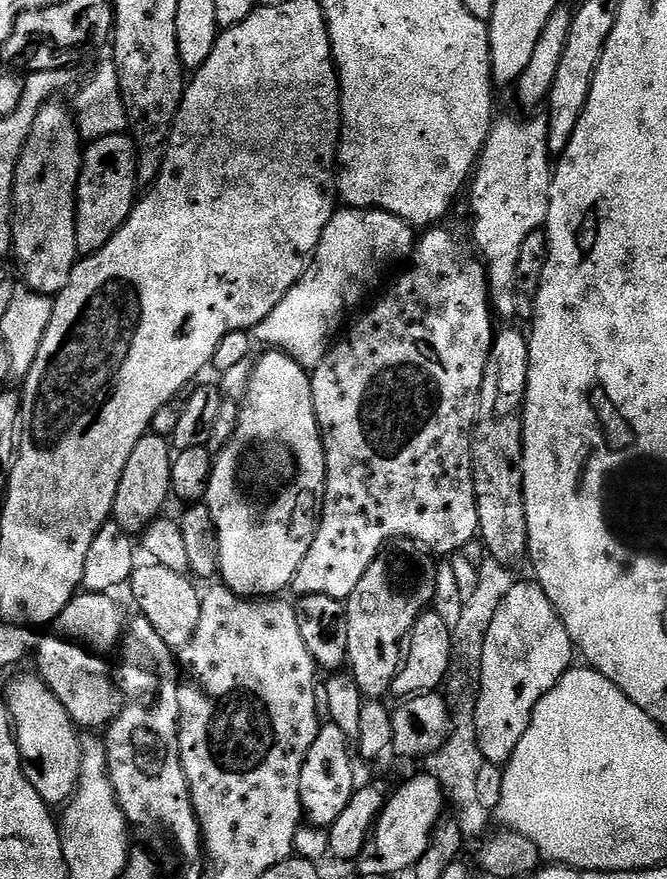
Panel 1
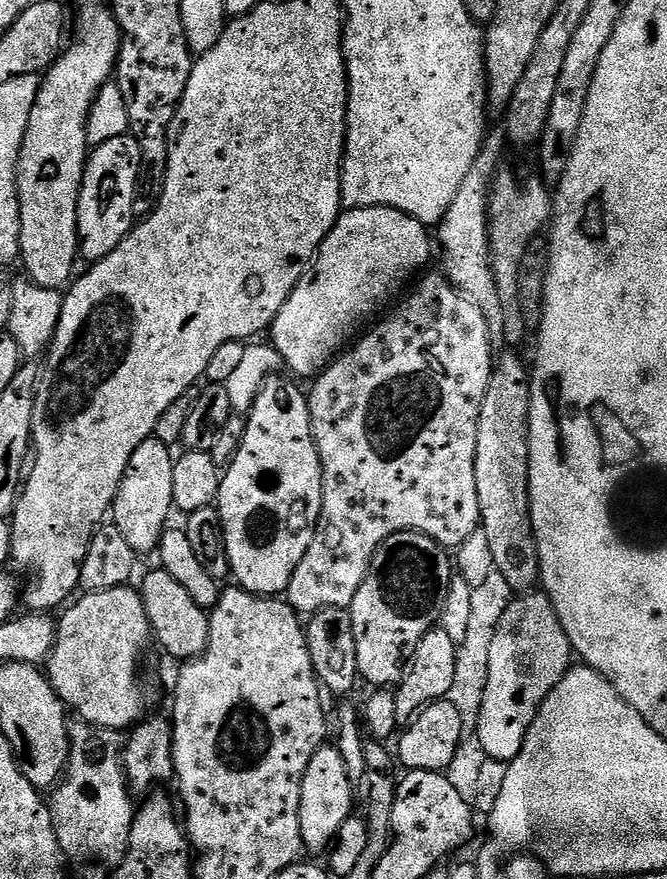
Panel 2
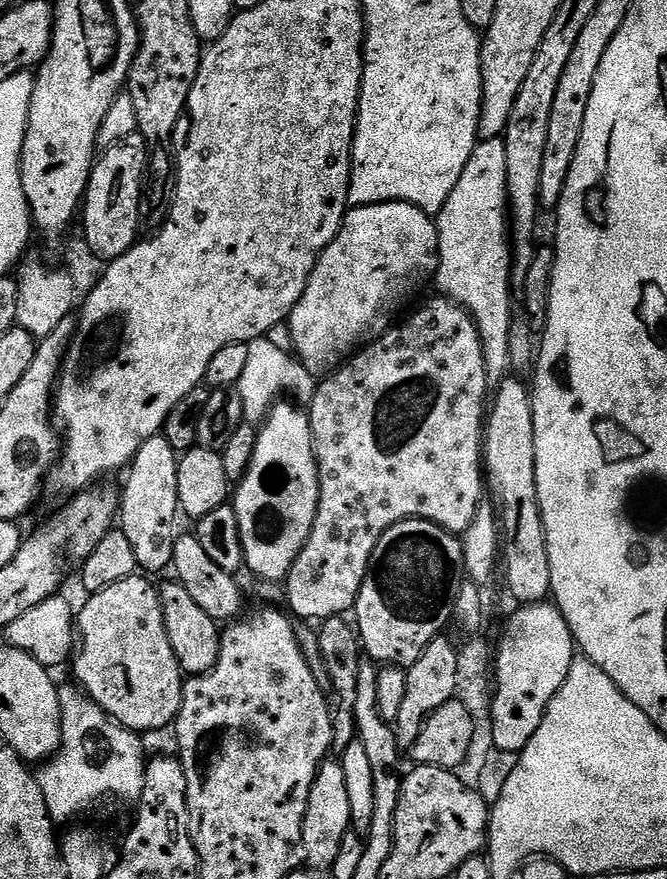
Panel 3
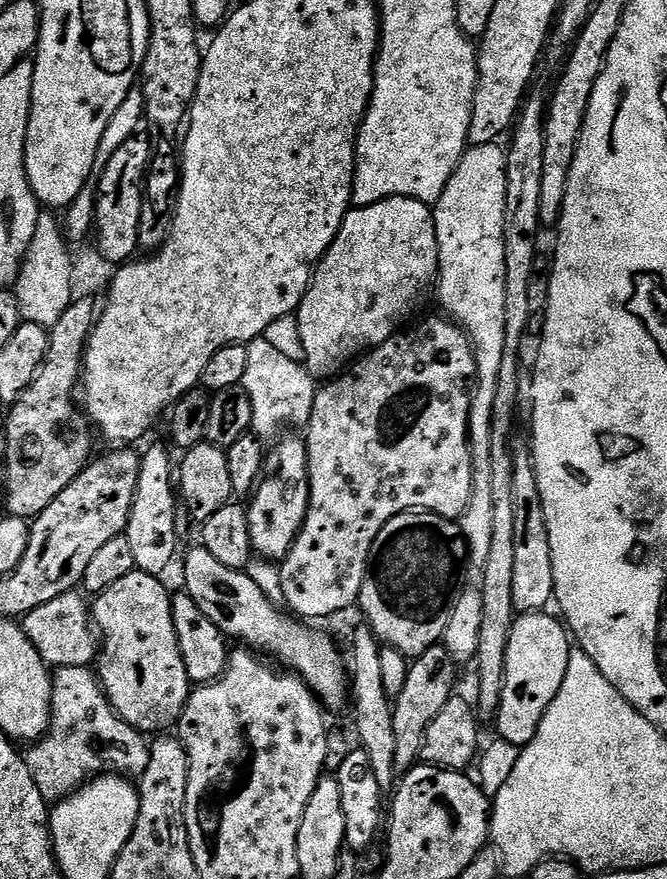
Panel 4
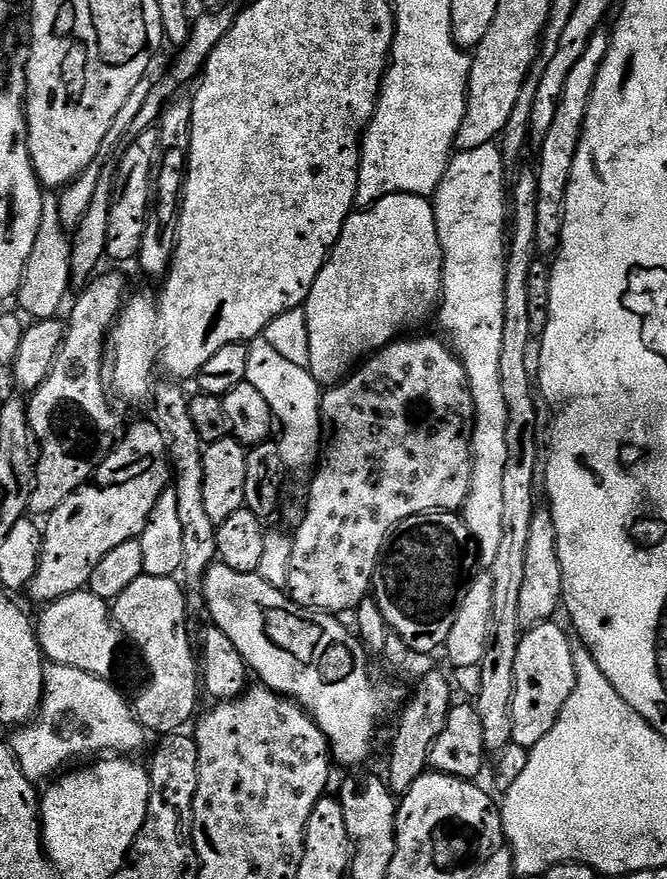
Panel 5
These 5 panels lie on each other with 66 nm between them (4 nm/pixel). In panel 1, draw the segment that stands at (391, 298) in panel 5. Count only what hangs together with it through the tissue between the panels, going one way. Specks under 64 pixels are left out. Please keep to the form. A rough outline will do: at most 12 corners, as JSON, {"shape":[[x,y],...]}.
{"shape":[[377,208],[333,212],[255,339],[314,370],[380,268],[416,250]]}

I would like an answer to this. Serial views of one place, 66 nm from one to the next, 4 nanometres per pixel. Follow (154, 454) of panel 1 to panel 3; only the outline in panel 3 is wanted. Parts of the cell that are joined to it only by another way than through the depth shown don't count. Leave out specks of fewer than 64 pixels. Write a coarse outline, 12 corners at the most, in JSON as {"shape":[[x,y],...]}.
{"shape":[[177,453],[127,469],[118,528],[145,573],[172,563]]}

